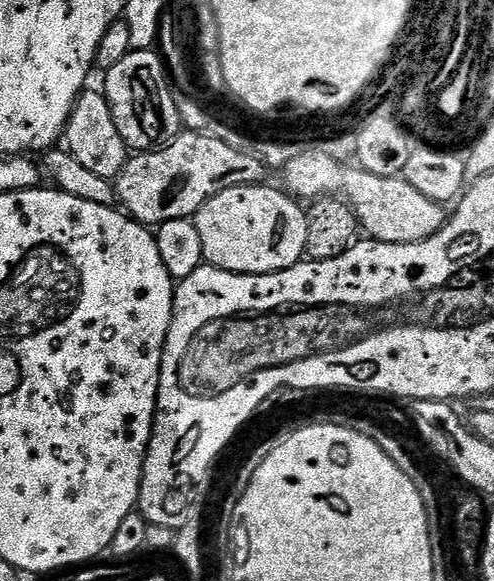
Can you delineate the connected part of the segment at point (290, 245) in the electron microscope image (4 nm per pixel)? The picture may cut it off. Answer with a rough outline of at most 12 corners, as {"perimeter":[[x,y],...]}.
{"perimeter":[[267,183],[195,212],[206,264],[276,273],[304,260],[308,210]]}

